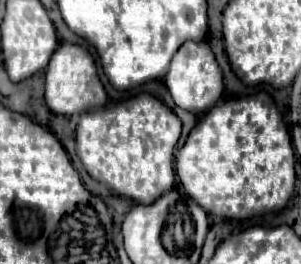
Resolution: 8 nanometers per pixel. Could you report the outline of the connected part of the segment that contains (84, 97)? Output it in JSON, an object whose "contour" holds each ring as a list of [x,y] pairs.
{"contour":[[[60,43],[60,47],[56,49],[56,53],[52,55],[46,67],[44,99],[50,111],[60,113],[60,115],[84,113],[84,111],[102,107],[106,103],[106,91],[102,87],[102,81],[98,79],[96,61],[86,47],[78,43]]]}

